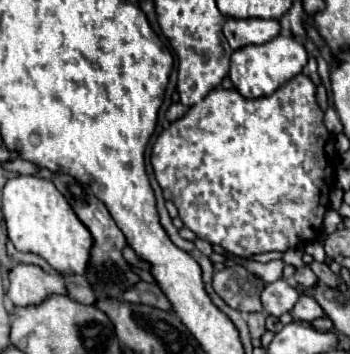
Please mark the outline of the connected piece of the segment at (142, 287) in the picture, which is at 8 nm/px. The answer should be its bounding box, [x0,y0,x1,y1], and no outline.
[122,281,172,311]

